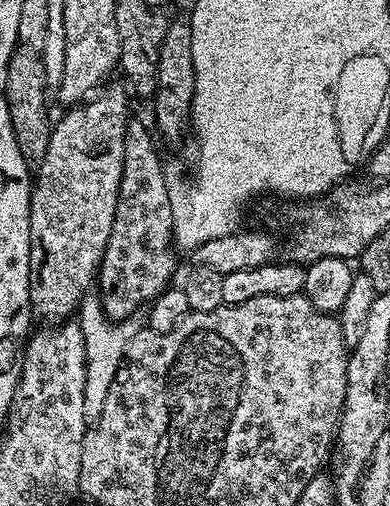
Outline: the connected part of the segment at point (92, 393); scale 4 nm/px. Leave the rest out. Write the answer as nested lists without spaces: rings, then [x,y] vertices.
[[[90,292],[81,301],[79,321],[83,332],[83,344],[87,352],[87,381],[83,384],[83,416],[86,423],[96,422],[99,412],[103,412],[103,403],[107,401],[107,392],[111,392],[111,380],[115,380],[115,372],[119,372],[121,362],[125,358],[125,349],[131,340],[143,329],[136,317],[125,318],[121,322],[105,317],[101,310],[101,300],[96,293]]]

